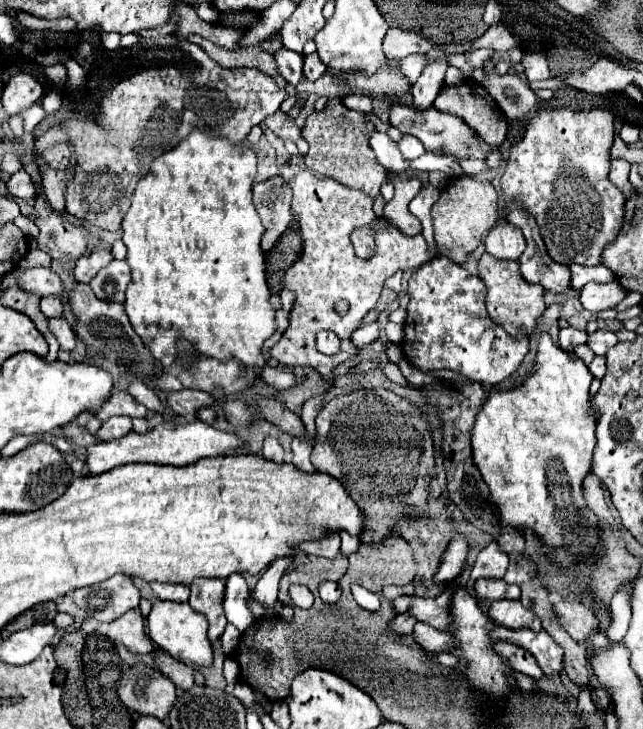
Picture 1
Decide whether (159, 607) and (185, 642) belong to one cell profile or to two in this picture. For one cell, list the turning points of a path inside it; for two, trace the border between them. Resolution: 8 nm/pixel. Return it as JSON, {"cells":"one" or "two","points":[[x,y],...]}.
{"cells":"one","points":[[174,627],[176,641]]}

